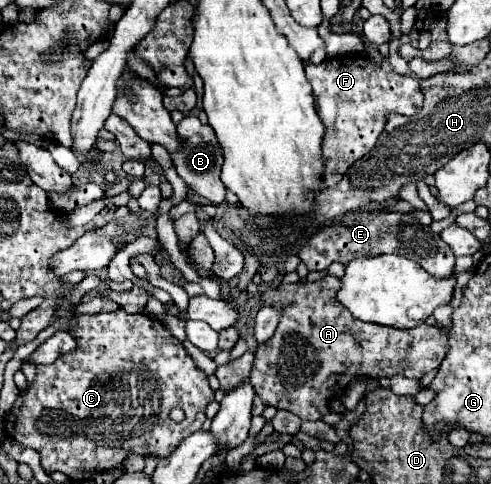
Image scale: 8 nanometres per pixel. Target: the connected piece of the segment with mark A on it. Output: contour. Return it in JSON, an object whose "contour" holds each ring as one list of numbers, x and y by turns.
{"contour":[[325,276,317,282,281,284,277,288,267,288,261,294,263,306,283,304,277,332,269,342,259,344,251,370,251,384,265,406,289,410,301,420,321,420,329,414,333,396,341,396,353,378,391,378,403,374,419,380,427,372,439,368,447,356,451,304,434,310,433,316,441,328,421,324,413,330,389,330,387,326,357,322,357,318,337,302,335,296,339,288,339,278]]}

